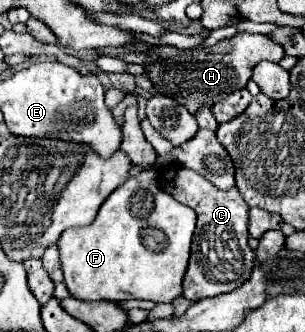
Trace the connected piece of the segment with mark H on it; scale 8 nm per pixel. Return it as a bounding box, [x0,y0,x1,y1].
[144,32,284,112]

